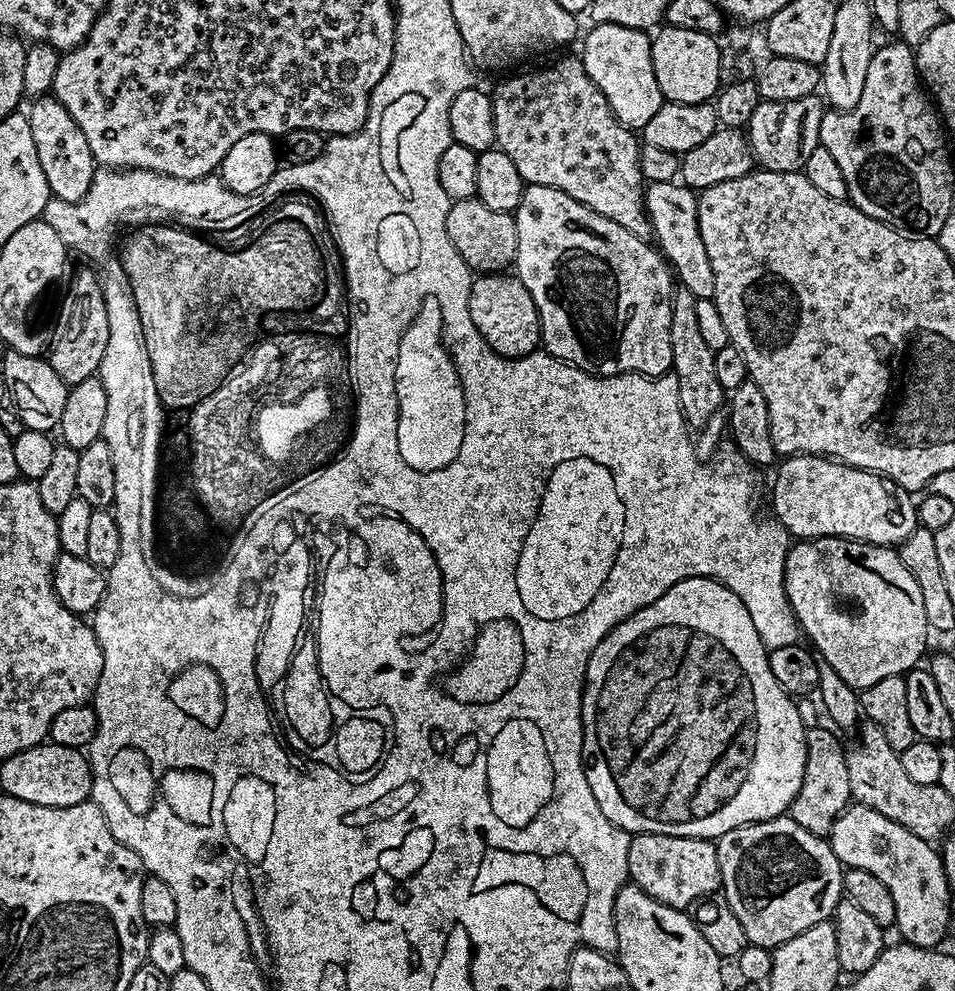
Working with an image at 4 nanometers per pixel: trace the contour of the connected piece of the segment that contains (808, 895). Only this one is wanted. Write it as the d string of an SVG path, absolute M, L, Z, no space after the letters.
M791 815L738 826L722 834L715 841L715 846L722 894L730 910L738 914L738 922L742 922L742 930L746 930L751 947L771 950L810 930L810 926L825 923L835 912L836 903L844 896L845 869L834 854L831 843L823 836L810 834L810 830L802 830Z

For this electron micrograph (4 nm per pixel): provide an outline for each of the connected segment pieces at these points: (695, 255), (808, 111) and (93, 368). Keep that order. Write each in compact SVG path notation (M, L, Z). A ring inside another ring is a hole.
M651 182L644 190L644 209L648 211L648 220L652 223L651 239L660 255L668 261L679 285L690 290L690 294L694 294L697 300L711 300L714 294L714 272L710 270L710 258L706 255L706 246L698 230L697 193L680 182Z
M819 95L794 98L794 102L761 100L746 125L752 159L766 172L799 172L806 158L820 147L820 131L826 104Z
M84 268L70 280L54 312L52 342L46 356L48 364L54 366L54 374L69 386L99 373L102 354L106 354L106 342L110 342L110 322L106 319L101 277Z

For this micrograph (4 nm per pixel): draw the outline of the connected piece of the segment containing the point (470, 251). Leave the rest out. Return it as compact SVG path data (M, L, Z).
M475 198L451 201L446 214L446 234L462 262L466 262L473 273L504 274L516 263L518 230L515 215L511 212L490 210L486 202Z

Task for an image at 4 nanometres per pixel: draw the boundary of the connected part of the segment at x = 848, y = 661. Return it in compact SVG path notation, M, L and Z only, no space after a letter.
M823 536L813 540L797 539L789 547L788 557L784 563L784 589L788 595L790 606L794 610L796 620L799 622L803 635L809 636L811 647L818 653L819 659L830 662L834 670L843 680L857 690L863 690L874 686L874 682L882 682L882 678L887 676L899 676L907 674L921 663L920 655L924 652L924 647L928 644L930 629L926 622L926 609L922 607L922 594L918 591L918 582L914 582L914 577L910 575L910 570L902 566L902 558L895 547L882 544L867 544L861 540L847 540L841 536Z

